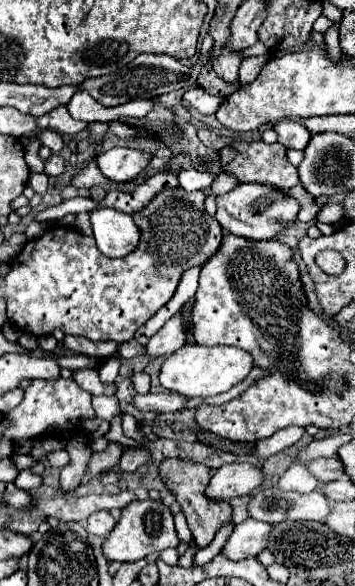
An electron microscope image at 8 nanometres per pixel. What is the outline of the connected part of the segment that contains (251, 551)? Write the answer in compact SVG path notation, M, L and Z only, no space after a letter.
M248 518L246 522L242 522L234 528L232 536L222 546L222 554L226 554L226 558L230 558L234 562L256 556L266 548L270 530L272 530L272 524Z

